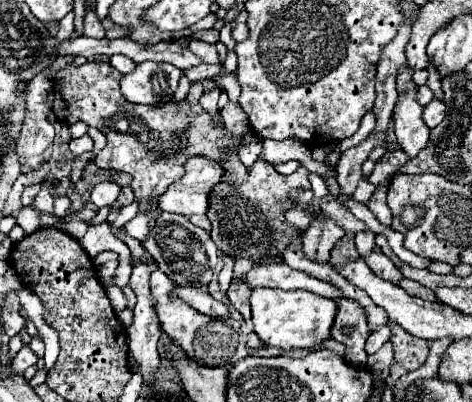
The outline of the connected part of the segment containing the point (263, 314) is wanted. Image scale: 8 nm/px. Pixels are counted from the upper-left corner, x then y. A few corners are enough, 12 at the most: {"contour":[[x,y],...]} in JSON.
{"contour":[[254,288],[258,338],[310,350],[330,338],[336,302]]}

